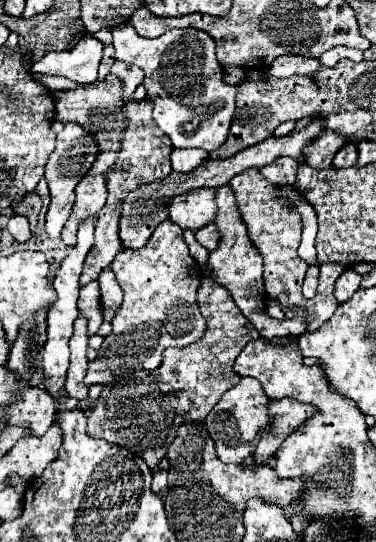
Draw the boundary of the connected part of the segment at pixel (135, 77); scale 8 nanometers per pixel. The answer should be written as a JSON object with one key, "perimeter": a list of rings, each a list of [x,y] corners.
{"perimeter":[[[116,60],[110,72],[120,81],[122,81],[122,93],[126,99],[132,99],[132,93],[136,91],[136,87],[142,83],[144,73],[140,71],[140,67],[136,65],[126,65],[121,61]]]}

